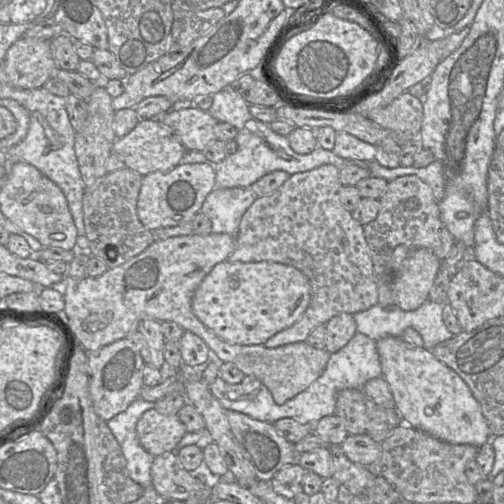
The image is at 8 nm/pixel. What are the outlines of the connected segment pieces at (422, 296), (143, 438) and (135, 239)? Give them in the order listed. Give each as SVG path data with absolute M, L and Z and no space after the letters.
M398 245L391 257L394 307L418 309L429 299L440 267L441 260L431 250Z
M156 408L146 410L136 424L140 445L155 457L165 452L176 452L186 432L178 415L163 414Z
M127 167L106 173L83 196L85 236L89 241L88 253L104 261L108 268L122 265L143 252L155 240L137 214L137 201L143 176Z

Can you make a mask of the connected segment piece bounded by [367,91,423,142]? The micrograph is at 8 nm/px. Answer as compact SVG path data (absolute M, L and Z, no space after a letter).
M406 91L389 105L370 111L367 118L383 129L410 133L413 142L419 142L423 120L423 104L420 99Z

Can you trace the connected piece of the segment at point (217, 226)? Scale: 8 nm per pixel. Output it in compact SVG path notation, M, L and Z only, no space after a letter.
M250 187L213 189L205 198L200 212L210 219L212 233L236 235L242 216L256 198Z

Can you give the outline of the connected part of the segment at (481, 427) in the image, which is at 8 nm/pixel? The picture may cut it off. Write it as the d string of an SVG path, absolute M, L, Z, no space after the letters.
M402 337L376 341L382 377L392 392L396 409L404 423L450 444L482 447L492 439L481 407L465 381L439 361L430 350L408 345Z

